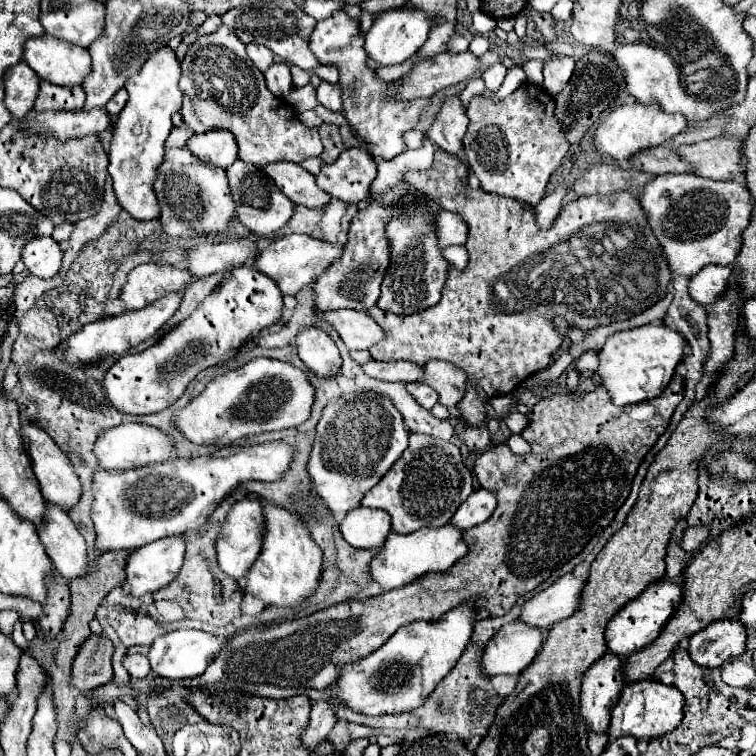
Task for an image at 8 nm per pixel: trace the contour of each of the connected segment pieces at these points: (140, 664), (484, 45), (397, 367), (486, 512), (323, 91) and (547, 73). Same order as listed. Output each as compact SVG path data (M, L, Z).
M143 654L125 656L125 658L123 658L123 666L125 666L125 670L131 674L133 680L145 678L145 676L151 672L151 668L149 668L149 658L143 656Z
M475 36L475 38L471 40L471 44L469 44L469 52L475 54L475 56L481 56L481 54L487 52L487 50L489 50L489 40L483 38L483 36Z
M369 360L363 366L363 372L371 378L377 380L387 380L387 382L417 382L423 380L423 368L417 364L411 364L407 360L397 360L397 362L377 362Z
M477 488L469 494L469 498L459 506L459 510L455 512L455 516L451 518L451 524L459 526L461 530L473 528L485 520L491 518L493 510L497 506L497 498L493 490L485 490L485 488Z
M323 80L317 86L317 100L329 110L339 110L341 108L341 88L339 88L339 84L329 84L329 82Z
M555 54L553 58L545 60L545 66L543 66L543 88L555 96L559 94L565 84L569 82L571 74L573 74L573 68L575 68L575 58L573 56L563 56L563 54Z

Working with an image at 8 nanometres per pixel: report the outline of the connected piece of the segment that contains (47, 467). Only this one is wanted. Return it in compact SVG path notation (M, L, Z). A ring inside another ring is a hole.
M27 422L23 424L21 428L21 434L23 434L23 440L25 440L25 446L27 446L27 452L31 456L31 468L41 484L41 494L43 498L53 504L53 506L59 506L63 508L65 512L73 510L81 498L81 482L73 470L73 464L69 462L69 458L63 454L63 450L49 438L49 434L45 434L43 428L39 428L37 424L33 422Z

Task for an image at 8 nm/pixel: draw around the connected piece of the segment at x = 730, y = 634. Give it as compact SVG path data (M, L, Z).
M737 618L715 620L691 636L689 654L695 664L717 668L733 656L743 654L745 638L745 626Z

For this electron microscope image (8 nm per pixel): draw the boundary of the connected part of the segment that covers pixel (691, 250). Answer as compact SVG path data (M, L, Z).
M663 174L655 176L643 190L643 196L639 198L639 204L643 206L643 212L647 214L647 224L651 226L655 238L659 238L659 246L667 258L669 270L681 276L695 276L703 266L707 264L733 264L739 246L741 246L741 234L747 228L753 202L749 196L749 190L737 182L717 182L711 178L701 178L695 174Z

